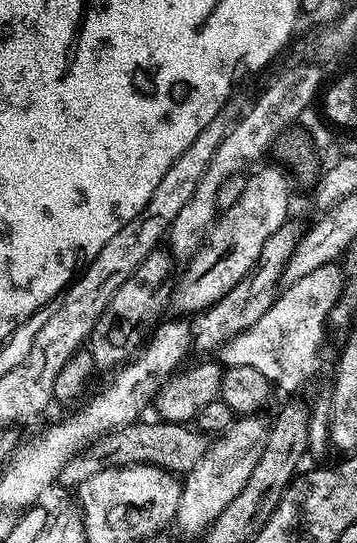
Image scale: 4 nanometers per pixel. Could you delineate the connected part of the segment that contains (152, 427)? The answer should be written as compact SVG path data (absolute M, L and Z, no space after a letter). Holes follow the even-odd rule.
M163 419L153 420L143 420L141 423L126 425L121 431L109 433L101 441L91 445L86 452L74 457L66 464L60 478L61 484L77 487L80 483L84 483L84 479L96 475L96 471L107 468L111 462L118 467L155 465L157 469L164 469L173 475L191 473L204 459L208 448L207 434L195 431L189 424L174 424ZM113 457L114 461L110 461Z

